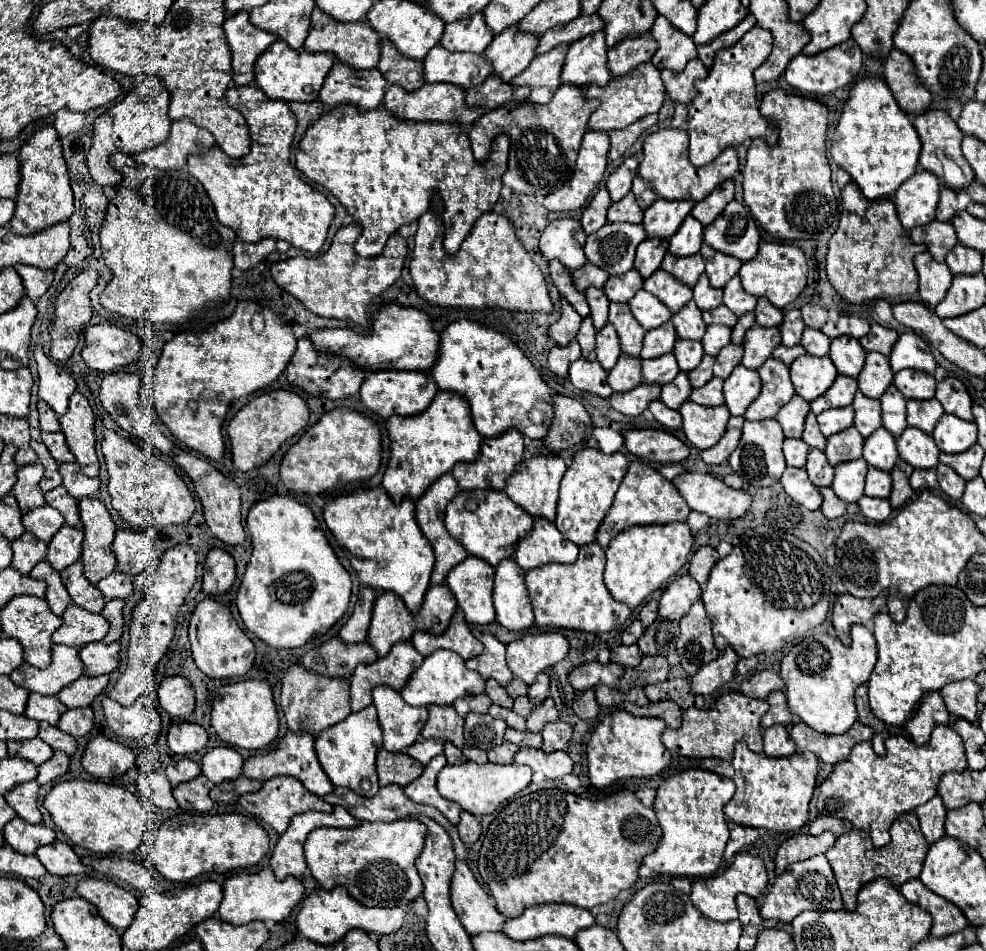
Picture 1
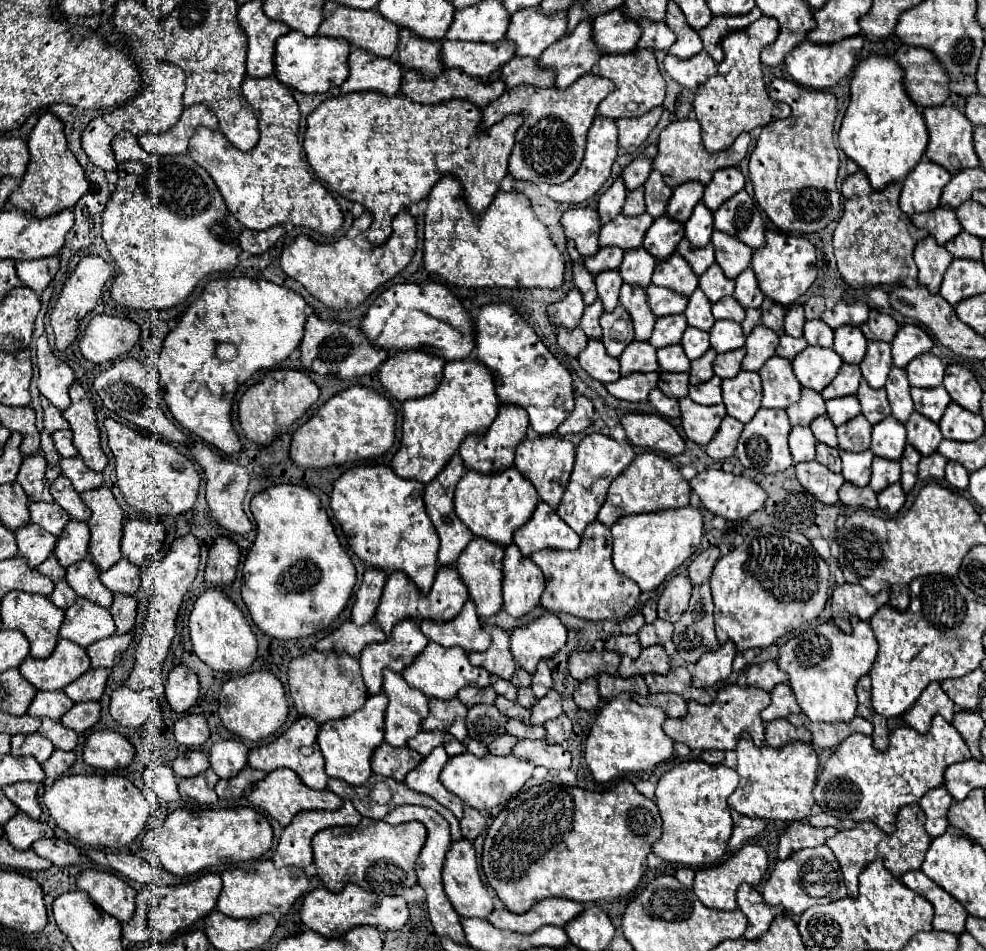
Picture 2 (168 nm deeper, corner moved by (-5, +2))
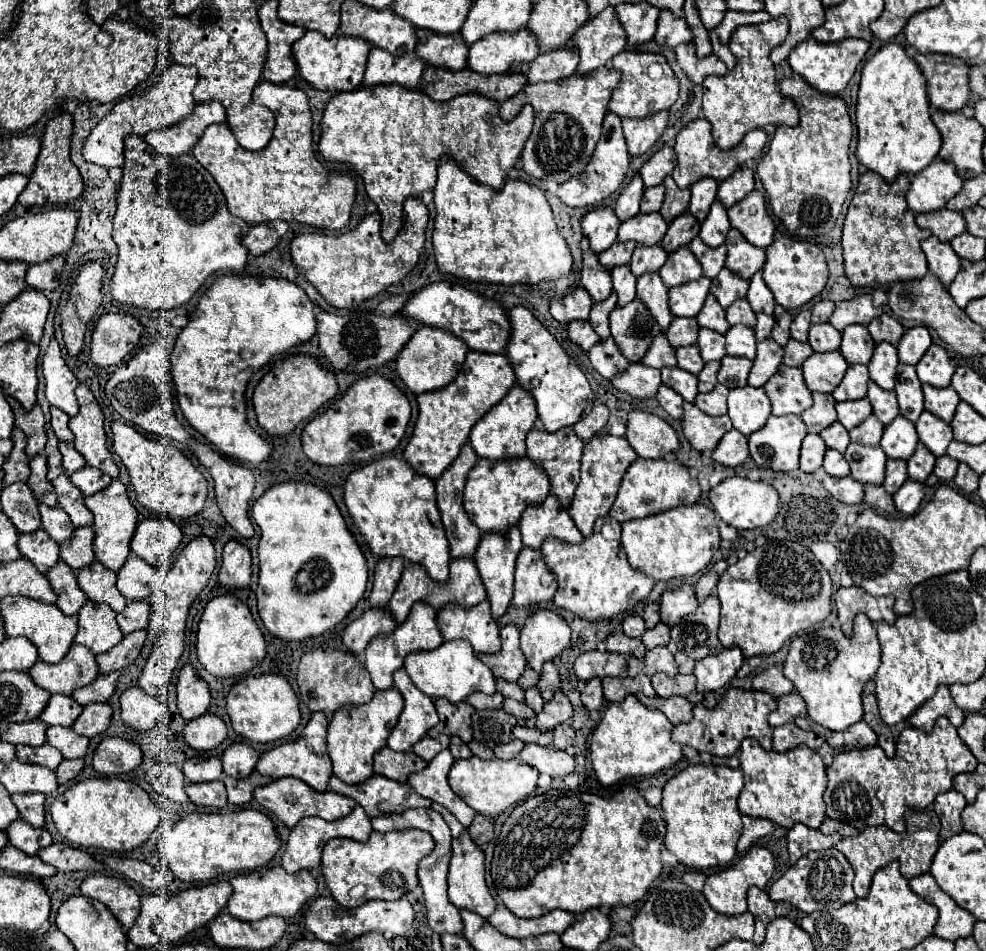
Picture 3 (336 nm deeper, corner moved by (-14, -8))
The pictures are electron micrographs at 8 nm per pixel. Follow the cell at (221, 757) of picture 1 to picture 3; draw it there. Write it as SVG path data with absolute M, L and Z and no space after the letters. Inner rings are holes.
M235 742L223 752L223 772L233 778L247 778L259 760L259 754L253 746L245 742Z

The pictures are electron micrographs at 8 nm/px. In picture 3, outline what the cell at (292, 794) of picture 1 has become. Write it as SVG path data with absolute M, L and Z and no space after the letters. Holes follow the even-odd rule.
M295 778L273 780L267 786L255 788L253 796L265 810L273 812L289 828L293 828L297 824L297 820L305 818L305 816L319 816L323 820L339 820L339 818L345 818L355 808L355 800L335 796L335 792L329 792L329 790L327 792L315 792L313 788L307 788L307 784L303 784L303 780L295 780Z

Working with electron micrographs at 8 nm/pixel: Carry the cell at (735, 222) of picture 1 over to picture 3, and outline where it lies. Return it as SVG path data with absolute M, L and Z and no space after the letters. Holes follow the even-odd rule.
M753 190L749 196L745 196L745 200L735 204L727 212L731 228L739 230L749 244L757 248L767 248L773 244L775 224L767 212L765 198L757 190Z

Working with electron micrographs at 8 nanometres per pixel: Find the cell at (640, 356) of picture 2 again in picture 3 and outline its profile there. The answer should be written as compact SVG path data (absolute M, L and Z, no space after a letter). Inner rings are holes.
M663 334L655 336L655 340L651 342L651 346L647 348L645 356L641 358L641 364L645 366L651 366L651 368L673 368L677 366L677 360L675 360L675 348L671 348L667 344L667 338Z

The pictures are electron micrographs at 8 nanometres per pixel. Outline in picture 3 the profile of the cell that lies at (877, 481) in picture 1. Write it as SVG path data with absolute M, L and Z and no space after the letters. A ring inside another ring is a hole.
M887 460L887 470L885 470L885 482L883 482L883 488L887 494L895 494L901 484L905 484L907 480L907 462L905 460Z

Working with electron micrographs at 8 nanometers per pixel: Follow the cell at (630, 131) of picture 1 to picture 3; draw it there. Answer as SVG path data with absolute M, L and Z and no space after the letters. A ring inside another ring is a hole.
M657 112L655 116L643 120L623 120L623 132L627 138L629 154L639 156L655 146L659 136L667 126L667 112Z

